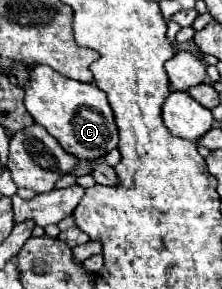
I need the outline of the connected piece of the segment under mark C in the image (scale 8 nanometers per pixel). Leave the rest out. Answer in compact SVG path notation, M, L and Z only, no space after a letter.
M35 64L27 68L27 72L29 80L23 86L25 108L33 120L63 146L63 150L71 152L79 160L93 160L117 148L117 126L105 92L91 82L75 82L43 64Z

